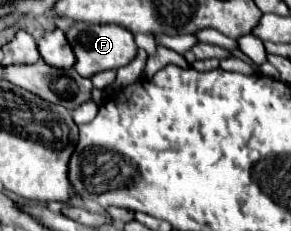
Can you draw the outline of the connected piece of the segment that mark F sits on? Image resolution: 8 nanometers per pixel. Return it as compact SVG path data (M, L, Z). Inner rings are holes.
M74 22L66 32L66 40L72 46L72 52L76 56L76 64L74 70L84 76L84 78L92 78L98 72L104 70L112 70L112 68L120 68L126 66L134 56L136 56L136 42L132 38L132 34L122 28L122 26L114 26L114 24L86 24L86 22Z

